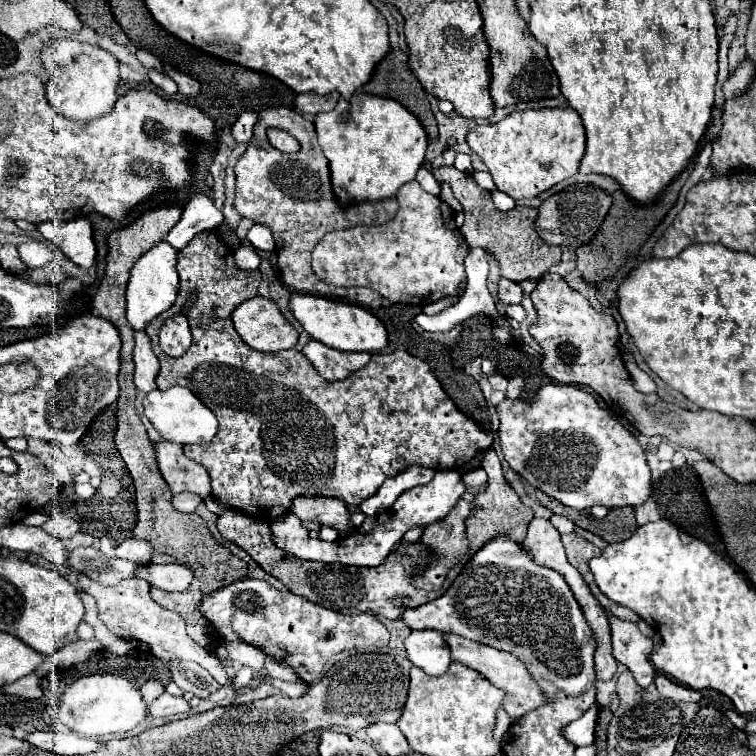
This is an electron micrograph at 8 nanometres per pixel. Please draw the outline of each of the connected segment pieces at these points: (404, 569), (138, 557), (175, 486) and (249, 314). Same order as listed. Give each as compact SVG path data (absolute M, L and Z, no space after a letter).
M225 511L217 517L217 529L223 539L237 543L253 561L257 561L267 573L277 577L287 585L289 591L295 595L301 595L321 607L339 611L339 613L373 613L387 619L397 619L397 609L409 609L419 607L427 603L429 599L439 597L443 591L423 591L415 589L411 585L411 575L421 573L429 557L429 549L421 543L407 543L401 541L397 551L391 551L391 555L377 567L355 567L355 565L341 565L341 563L317 563L317 561L305 561L297 559L289 553L281 553L281 549L273 543L273 533L269 531L269 523L257 521L245 513L237 511Z
M127 539L117 547L117 557L133 561L133 563L147 563L149 555L151 555L151 547L145 541Z
M157 443L157 463L161 469L163 479L169 483L173 493L181 491L193 491L201 495L203 499L211 495L211 485L209 485L209 473L203 465L191 461L185 453L183 447L177 443Z
M257 295L243 301L231 315L233 325L241 339L261 353L277 353L283 349L293 349L297 343L297 331L281 315L279 307Z

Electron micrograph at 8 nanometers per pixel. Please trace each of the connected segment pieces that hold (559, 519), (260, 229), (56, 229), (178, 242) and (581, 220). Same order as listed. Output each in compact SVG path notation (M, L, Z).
M553 515L553 517L551 517L551 523L559 529L559 533L571 533L571 531L575 529L573 521L569 521L569 519L563 517L563 515Z
M255 223L249 233L247 233L247 241L259 249L259 251L273 251L275 249L275 241L273 241L273 235L271 235L271 229L263 223Z
M81 217L73 221L45 221L37 229L45 239L55 243L75 265L89 269L95 263L95 243L91 223Z
M189 193L189 199L183 207L179 223L167 235L167 241L175 245L179 251L187 247L187 243L199 235L201 231L215 229L223 223L223 213L213 205L211 197L205 193Z
M571 185L571 189L565 189L557 195L551 195L545 199L539 207L539 217L535 221L535 231L537 235L549 243L549 245L559 245L559 247L581 247L589 243L599 225L603 223L607 211L611 207L611 197L595 187L579 187L577 189Z

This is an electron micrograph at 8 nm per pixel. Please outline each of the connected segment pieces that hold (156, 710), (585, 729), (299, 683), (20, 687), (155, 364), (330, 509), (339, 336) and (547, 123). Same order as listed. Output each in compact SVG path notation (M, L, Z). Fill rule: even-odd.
M163 693L149 705L149 715L151 717L173 717L179 713L187 713L189 709L191 709L191 705L183 697Z
M591 707L589 711L585 711L579 719L567 723L567 727L561 729L561 735L575 747L581 745L591 745L595 741L593 733L595 733L595 723L597 723L597 711L599 707Z
M264 676L263 679L291 698L302 697L308 688L308 685L301 679L298 679L296 682L285 682L270 676Z
M29 673L29 675L17 679L15 683L5 685L3 691L9 695L15 695L15 697L25 697L25 699L39 699L43 695L43 691L39 687L37 673Z
M135 331L135 351L133 351L133 363L135 363L135 385L139 391L149 393L153 391L155 377L159 373L159 359L151 349L151 341L145 331Z
M297 497L293 501L291 511L301 521L315 521L319 525L329 525L339 531L339 535L347 535L353 525L349 521L351 513L341 499L331 497Z
M291 293L289 297L289 309L295 315L295 319L303 325L303 329L309 333L311 339L321 341L333 349L339 351L381 351L387 347L387 331L385 325L367 309L359 305L351 305L339 299L329 299L321 295L309 295L309 293Z
M555 107L555 109L531 109L531 111L515 111L501 119L495 125L475 125L467 133L469 147L483 159L487 165L495 187L507 193L511 199L527 199L537 197L539 193L551 189L553 185L561 183L563 179L573 177L579 171L579 163L585 155L585 131L581 117L571 107Z

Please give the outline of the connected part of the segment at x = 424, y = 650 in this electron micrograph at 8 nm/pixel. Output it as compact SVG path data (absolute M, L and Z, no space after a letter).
M435 629L411 631L405 639L409 661L421 667L427 675L443 675L451 665L451 651L445 643L445 633Z

